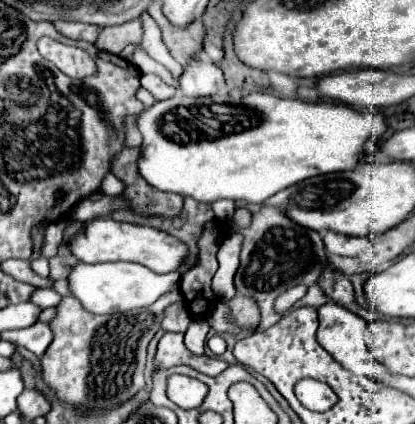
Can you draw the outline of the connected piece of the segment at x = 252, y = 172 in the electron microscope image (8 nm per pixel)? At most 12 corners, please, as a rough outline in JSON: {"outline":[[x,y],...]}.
{"outline":[[175,94],[137,120],[139,172],[261,204],[355,170],[381,112]]}

